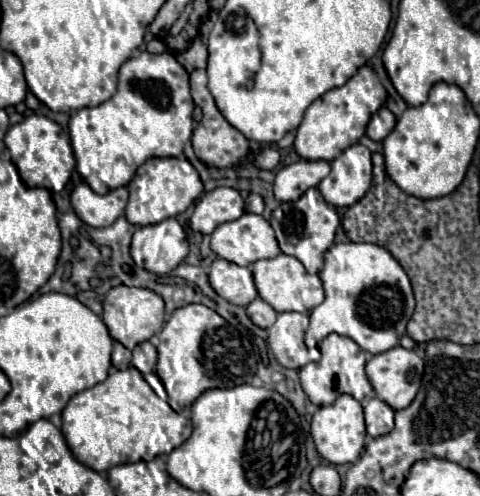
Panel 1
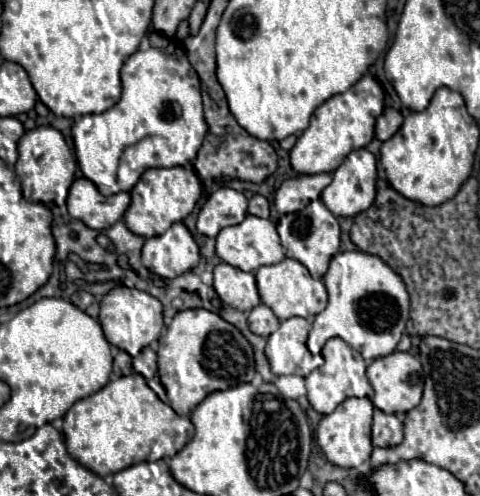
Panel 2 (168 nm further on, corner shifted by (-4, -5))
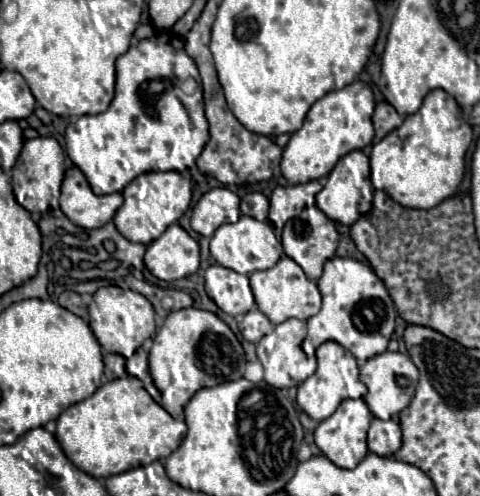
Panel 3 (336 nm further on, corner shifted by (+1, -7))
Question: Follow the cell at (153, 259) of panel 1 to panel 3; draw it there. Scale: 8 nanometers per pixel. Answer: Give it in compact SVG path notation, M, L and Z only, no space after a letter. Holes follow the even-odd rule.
M173 223L171 227L165 229L165 233L159 239L147 245L145 267L157 279L163 279L163 281L175 281L175 279L187 277L199 269L199 245L179 223Z

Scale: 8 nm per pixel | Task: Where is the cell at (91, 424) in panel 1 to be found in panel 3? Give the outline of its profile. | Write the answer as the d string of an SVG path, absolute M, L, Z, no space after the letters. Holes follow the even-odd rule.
M149 371L148 377L143 380L137 379L137 377L121 377L121 379L113 379L113 381L109 381L109 383L105 383L105 385L101 385L89 399L85 399L85 401L79 401L79 403L75 403L75 405L71 405L69 409L65 409L61 415L59 415L59 419L57 419L57 433L55 433L55 437L57 437L57 441L59 441L59 445L61 445L61 449L65 451L65 455L67 455L67 459L71 461L71 463L75 463L81 471L85 471L85 473L89 473L89 475L93 475L93 477L97 477L97 479L103 479L103 477L109 477L109 475L117 475L117 473L123 473L123 471L129 471L129 469L133 469L133 467L141 467L141 465L151 465L153 461L159 461L159 459L165 459L165 457L169 457L179 445L181 445L181 441L183 441L183 437L185 437L185 433L187 433L187 425L185 425L184 420L184 407L183 407L183 419L173 419L165 409L163 409L163 395L161 395L161 391L157 389L157 383L153 381L153 375L151 375L151 371Z

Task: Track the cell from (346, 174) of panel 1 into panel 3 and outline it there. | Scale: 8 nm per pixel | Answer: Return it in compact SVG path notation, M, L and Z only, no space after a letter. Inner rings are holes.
M362 150L351 151L349 155L345 155L337 165L335 165L335 169L329 173L329 177L327 177L327 185L321 189L321 193L315 197L315 201L317 201L317 207L329 217L329 219L333 219L333 221L337 221L337 223L343 223L343 225L353 225L359 217L366 215L367 213L361 213L361 179L363 177L367 177L367 209L369 211L372 208L372 200L371 197L374 196L374 188L372 186L370 180L370 163L369 157ZM353 157L355 157L355 165L357 165L357 169L363 169L363 165L367 165L365 169L367 171L353 171Z

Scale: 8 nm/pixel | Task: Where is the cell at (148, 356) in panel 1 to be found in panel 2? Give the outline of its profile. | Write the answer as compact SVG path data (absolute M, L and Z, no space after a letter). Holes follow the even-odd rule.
M150 347L142 349L142 351L132 359L132 367L134 367L136 373L144 375L146 379L152 379L152 377L156 375L156 353L154 353Z

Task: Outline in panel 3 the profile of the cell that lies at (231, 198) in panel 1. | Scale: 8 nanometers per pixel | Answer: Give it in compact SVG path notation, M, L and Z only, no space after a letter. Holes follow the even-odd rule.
M215 187L207 191L193 209L191 227L199 235L211 237L217 227L235 223L239 219L239 197L227 187Z

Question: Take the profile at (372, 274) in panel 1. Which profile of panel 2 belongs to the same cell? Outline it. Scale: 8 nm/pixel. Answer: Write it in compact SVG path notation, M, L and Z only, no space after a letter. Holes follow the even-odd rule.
M364 251L336 253L324 275L324 285L328 289L328 307L322 313L318 313L314 319L314 333L318 335L320 345L324 345L332 337L340 337L352 349L356 349L366 361L372 361L396 351L396 345L404 333L404 325L408 319L410 297L406 293L404 281L380 257L374 257Z

